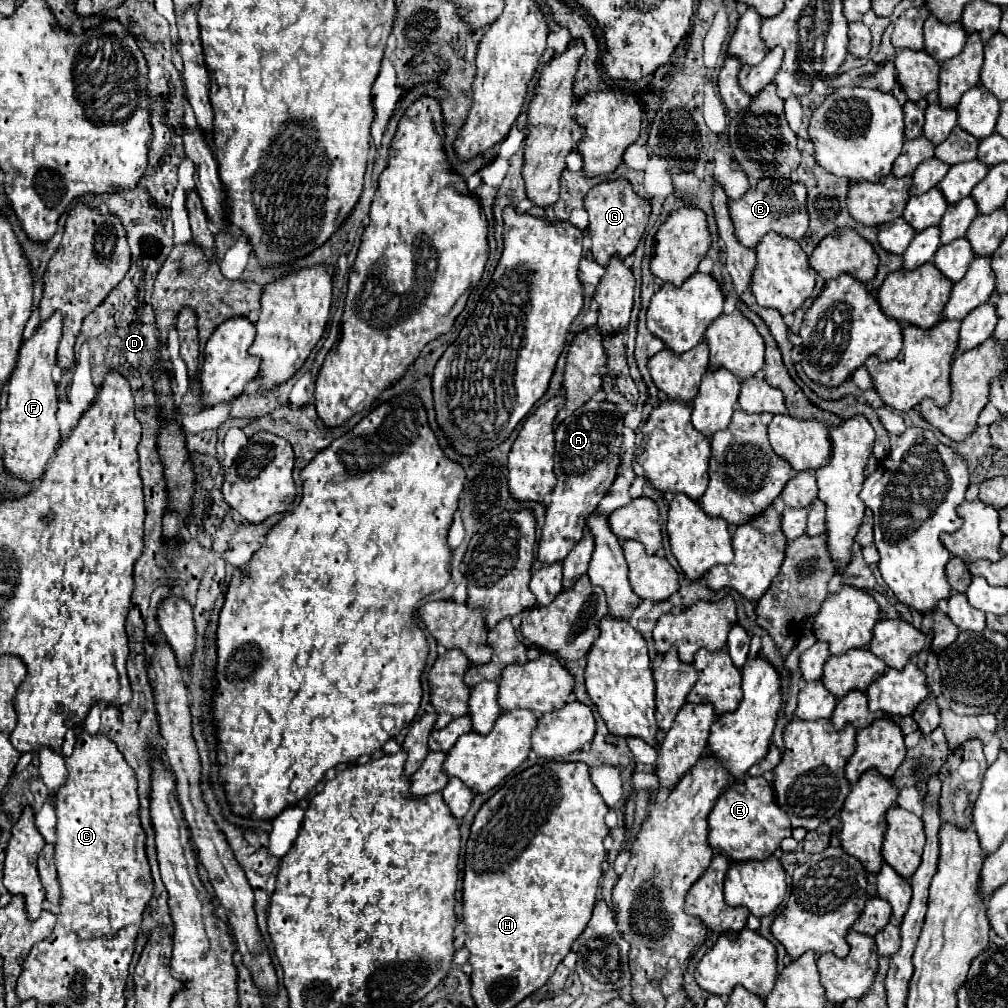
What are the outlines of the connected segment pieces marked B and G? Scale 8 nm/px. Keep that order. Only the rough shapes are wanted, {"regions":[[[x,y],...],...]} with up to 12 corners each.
{"regions":[[[761,179],[729,199],[737,241],[769,231],[799,241],[809,227],[803,183],[775,193]],[[625,179],[585,195],[593,259],[623,259],[647,227],[649,201]]]}

